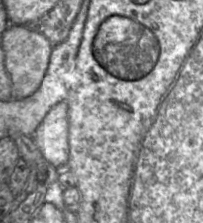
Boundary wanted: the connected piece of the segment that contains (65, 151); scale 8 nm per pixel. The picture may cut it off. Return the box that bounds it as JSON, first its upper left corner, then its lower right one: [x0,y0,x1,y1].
[33,101,69,169]

